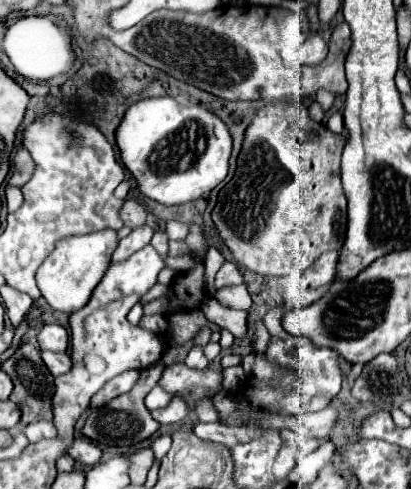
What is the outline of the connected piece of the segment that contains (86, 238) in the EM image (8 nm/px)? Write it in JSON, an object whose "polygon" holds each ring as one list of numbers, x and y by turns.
{"polygon":[[103,229,97,233,61,239,55,251,43,261,41,269,37,271,39,291,49,303,49,307,63,313,73,313,85,307,95,285,103,279,111,263,111,253,115,249,117,249,117,233,113,229]]}

